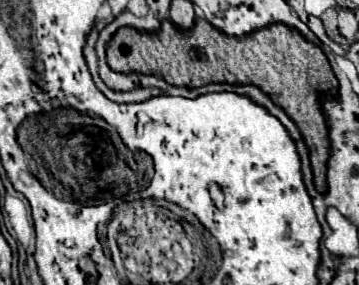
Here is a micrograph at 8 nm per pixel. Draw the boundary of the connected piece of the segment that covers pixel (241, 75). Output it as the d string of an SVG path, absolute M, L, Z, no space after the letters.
M165 20L157 32L139 32L135 28L119 28L107 48L111 70L131 74L155 74L171 86L199 88L211 82L219 84L253 84L261 88L287 116L297 124L311 158L313 182L317 192L327 192L327 160L331 152L329 128L323 114L323 100L337 96L337 78L321 52L299 32L283 24L273 24L245 38L229 38L217 32L207 20L197 20L191 32L181 32Z

